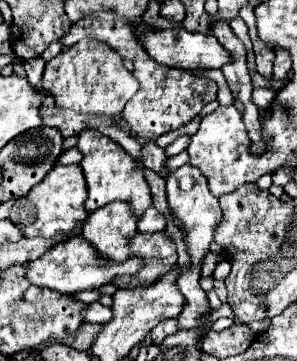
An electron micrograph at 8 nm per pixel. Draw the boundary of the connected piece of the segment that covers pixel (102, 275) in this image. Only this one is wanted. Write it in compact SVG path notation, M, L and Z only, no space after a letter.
M73 236L65 242L49 248L43 256L39 256L35 260L27 260L23 264L23 268L25 268L25 278L29 280L29 284L45 286L45 288L57 290L61 294L73 294L73 292L91 290L91 288L109 284L117 276L135 274L141 268L141 260L129 258L121 264L101 264L101 260L97 260L97 252L93 252L93 248L89 248L89 244L85 244L85 238Z

